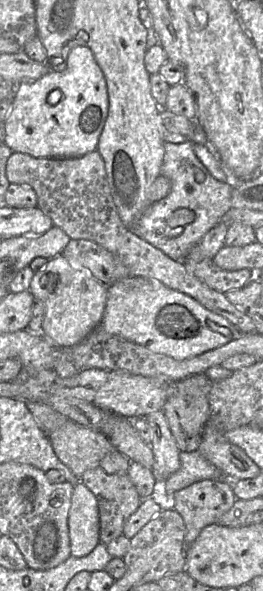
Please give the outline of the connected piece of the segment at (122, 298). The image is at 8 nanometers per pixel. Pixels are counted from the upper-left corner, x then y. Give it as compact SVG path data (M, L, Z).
M130 277L108 287L106 307L99 324L106 332L141 345L153 353L186 360L239 339L242 332L190 296L157 280Z

